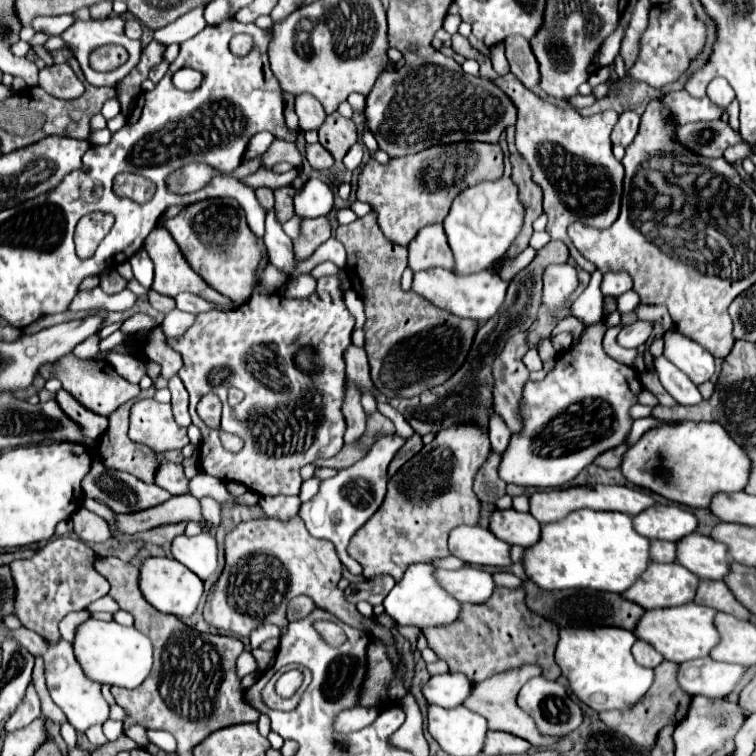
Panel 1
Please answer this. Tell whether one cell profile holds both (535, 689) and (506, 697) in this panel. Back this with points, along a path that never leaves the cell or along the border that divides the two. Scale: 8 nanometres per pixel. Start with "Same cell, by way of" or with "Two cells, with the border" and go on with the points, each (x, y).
Two cells, with the border (541, 675), (532, 678), (522, 686), (517, 697), (517, 703), (532, 718), (536, 723), (536, 728), (542, 734), (559, 739)

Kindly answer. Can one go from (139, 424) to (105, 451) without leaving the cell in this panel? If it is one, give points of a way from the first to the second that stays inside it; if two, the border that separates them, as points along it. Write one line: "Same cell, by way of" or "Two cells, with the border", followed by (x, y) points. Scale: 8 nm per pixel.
Two cells, with the border (134, 401), (129, 415), (128, 436), (134, 442), (145, 444), (149, 449), (157, 453), (169, 453), (169, 451), (174, 450), (182, 451)

